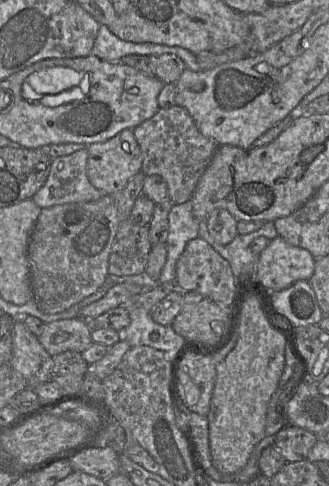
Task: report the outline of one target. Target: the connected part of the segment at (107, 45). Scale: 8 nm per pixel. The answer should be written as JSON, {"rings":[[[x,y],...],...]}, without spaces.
{"rings":[[[100,24],[91,55],[107,62],[121,62],[122,58],[131,54],[174,54],[182,59],[187,69],[202,71],[196,61],[196,55],[183,47],[125,41],[113,34],[108,27]]]}

